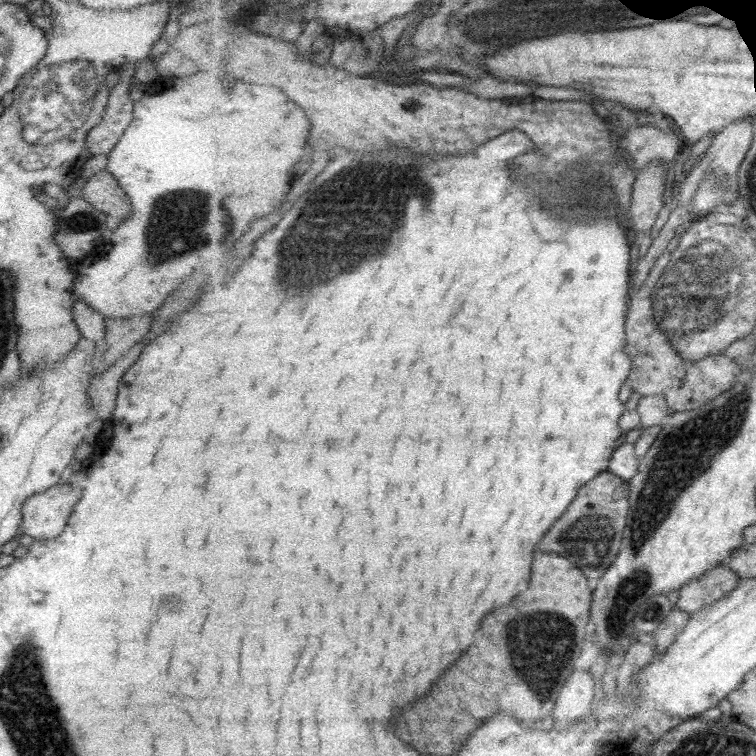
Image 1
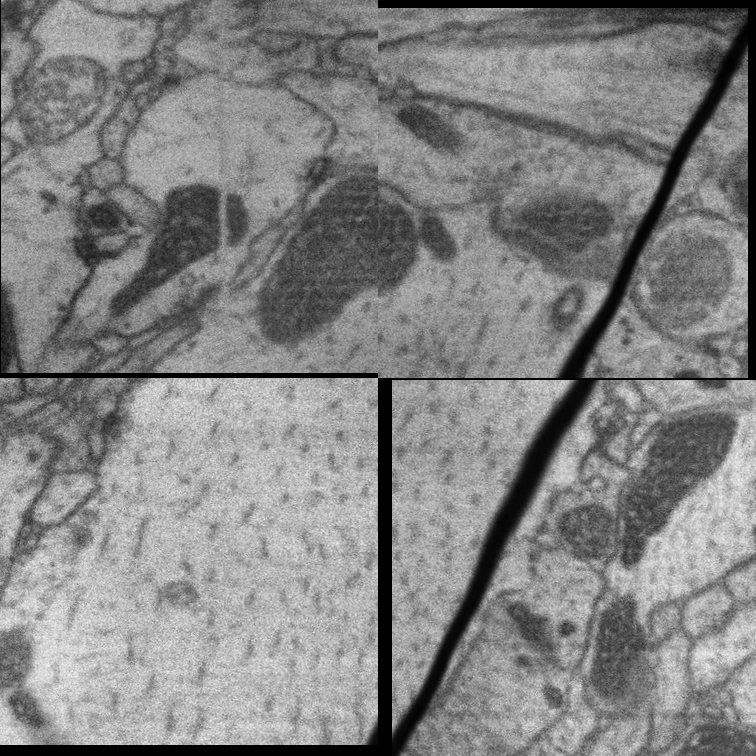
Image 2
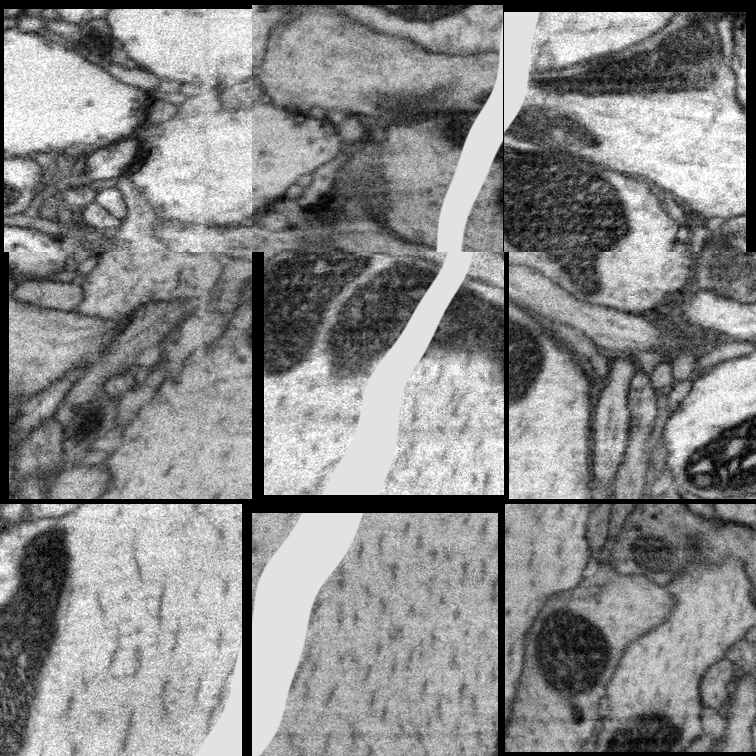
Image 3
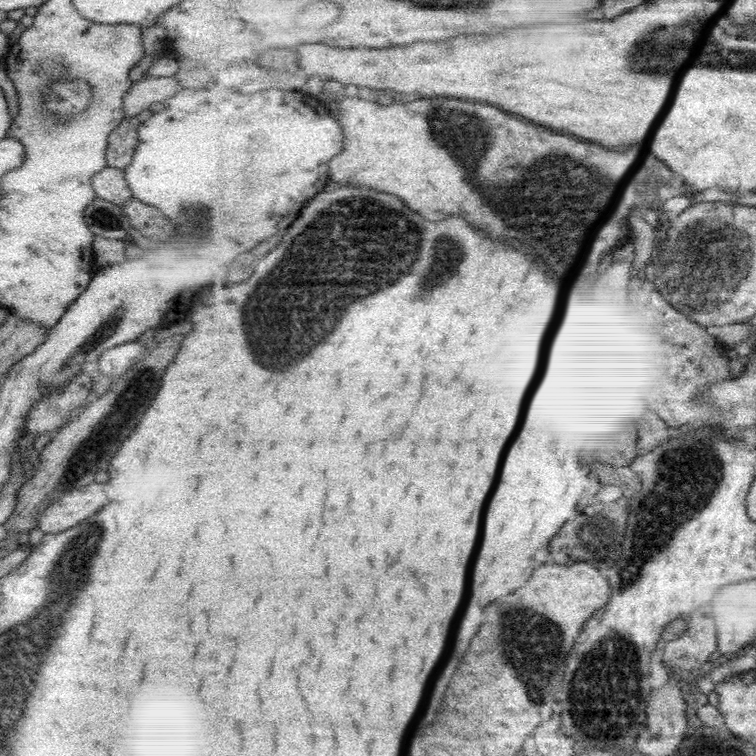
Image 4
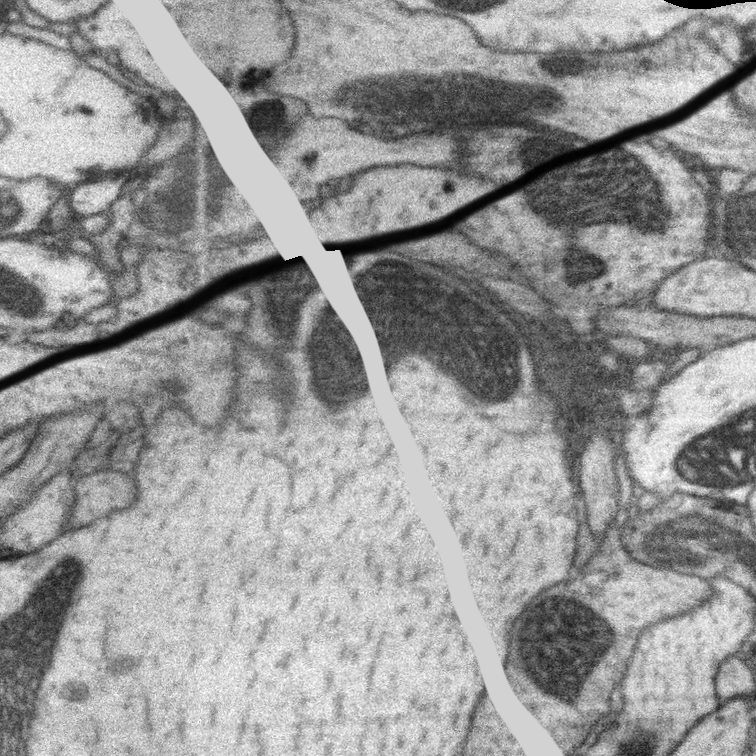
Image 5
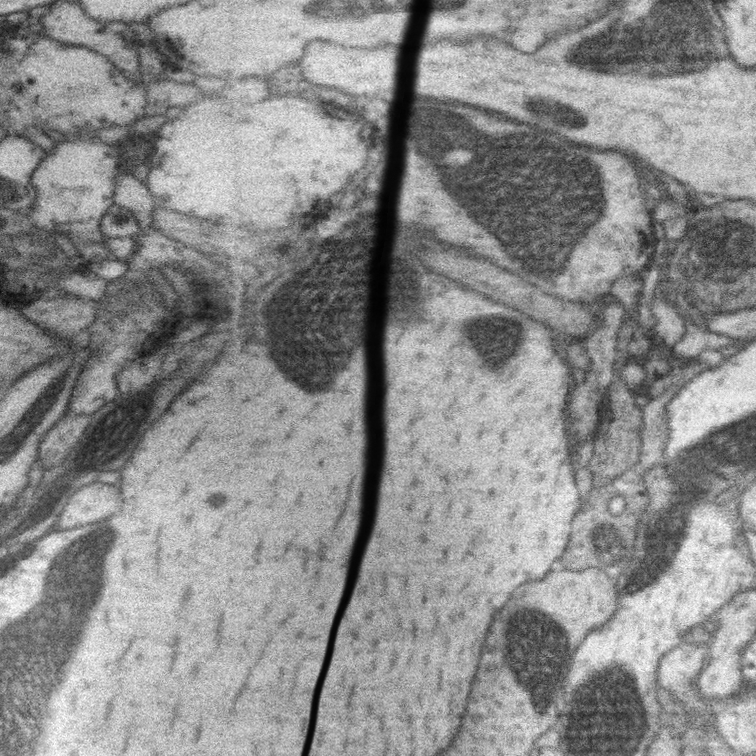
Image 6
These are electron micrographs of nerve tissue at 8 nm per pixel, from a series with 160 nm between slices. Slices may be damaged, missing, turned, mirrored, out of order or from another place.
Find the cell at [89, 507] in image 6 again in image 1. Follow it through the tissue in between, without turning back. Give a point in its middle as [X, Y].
[43, 516]

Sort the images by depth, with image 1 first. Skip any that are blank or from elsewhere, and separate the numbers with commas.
1, 2, 4, 6, 3, 5

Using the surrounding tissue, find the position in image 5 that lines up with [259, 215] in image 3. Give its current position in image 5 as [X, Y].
[265, 246]

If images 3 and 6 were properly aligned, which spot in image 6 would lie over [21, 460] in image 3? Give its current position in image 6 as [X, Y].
[45, 475]

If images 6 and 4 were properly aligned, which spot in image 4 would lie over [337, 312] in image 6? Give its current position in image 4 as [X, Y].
[314, 310]

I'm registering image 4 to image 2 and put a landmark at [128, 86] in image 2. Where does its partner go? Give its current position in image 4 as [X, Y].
[127, 91]

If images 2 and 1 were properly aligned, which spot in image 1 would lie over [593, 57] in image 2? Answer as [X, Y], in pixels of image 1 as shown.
[585, 42]

